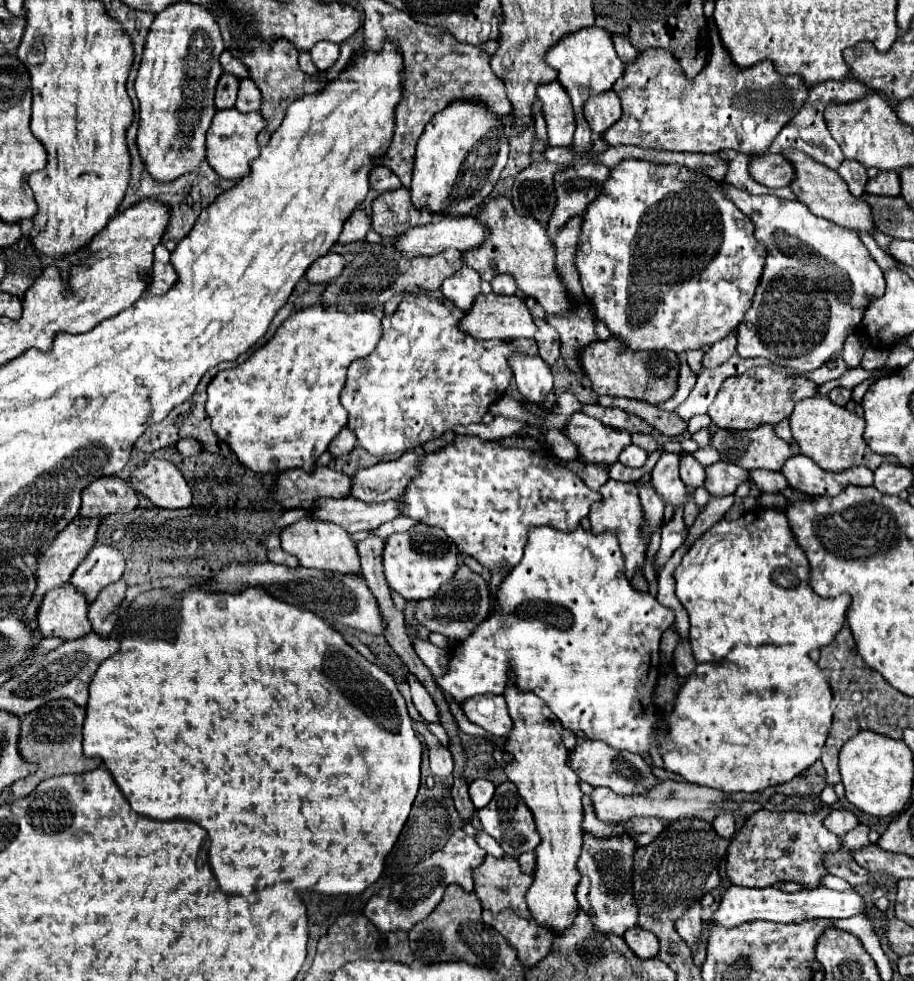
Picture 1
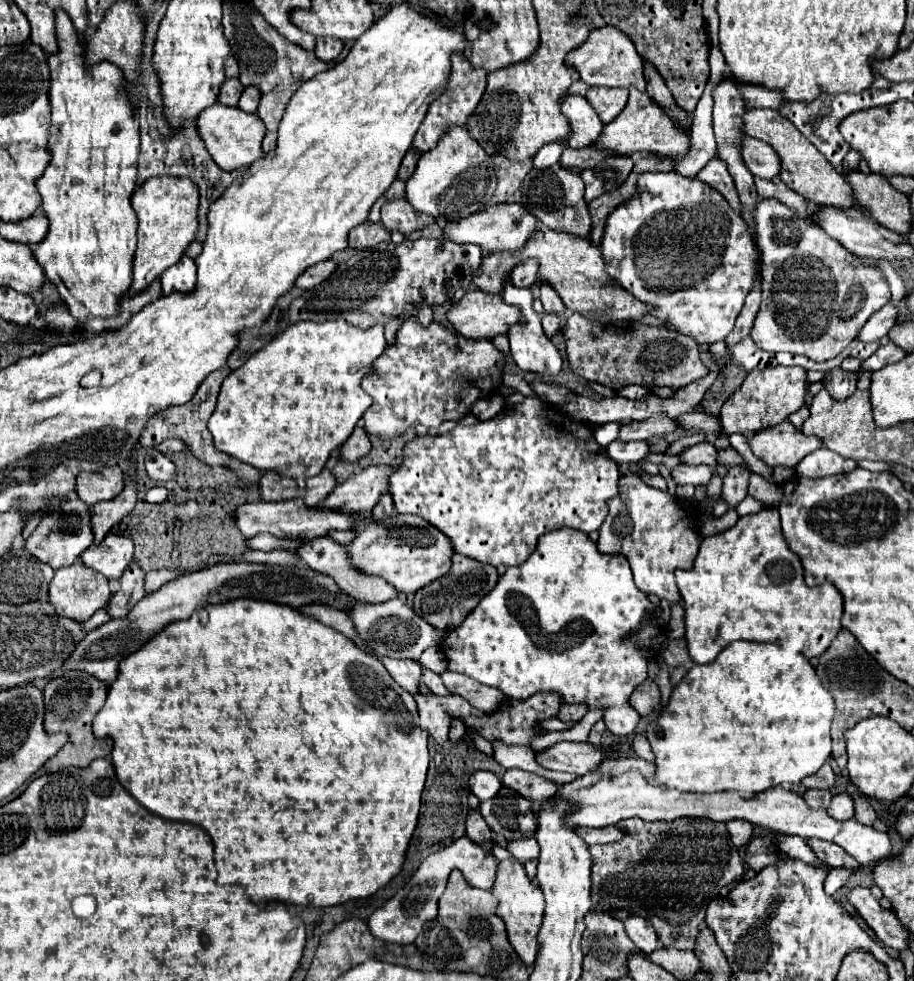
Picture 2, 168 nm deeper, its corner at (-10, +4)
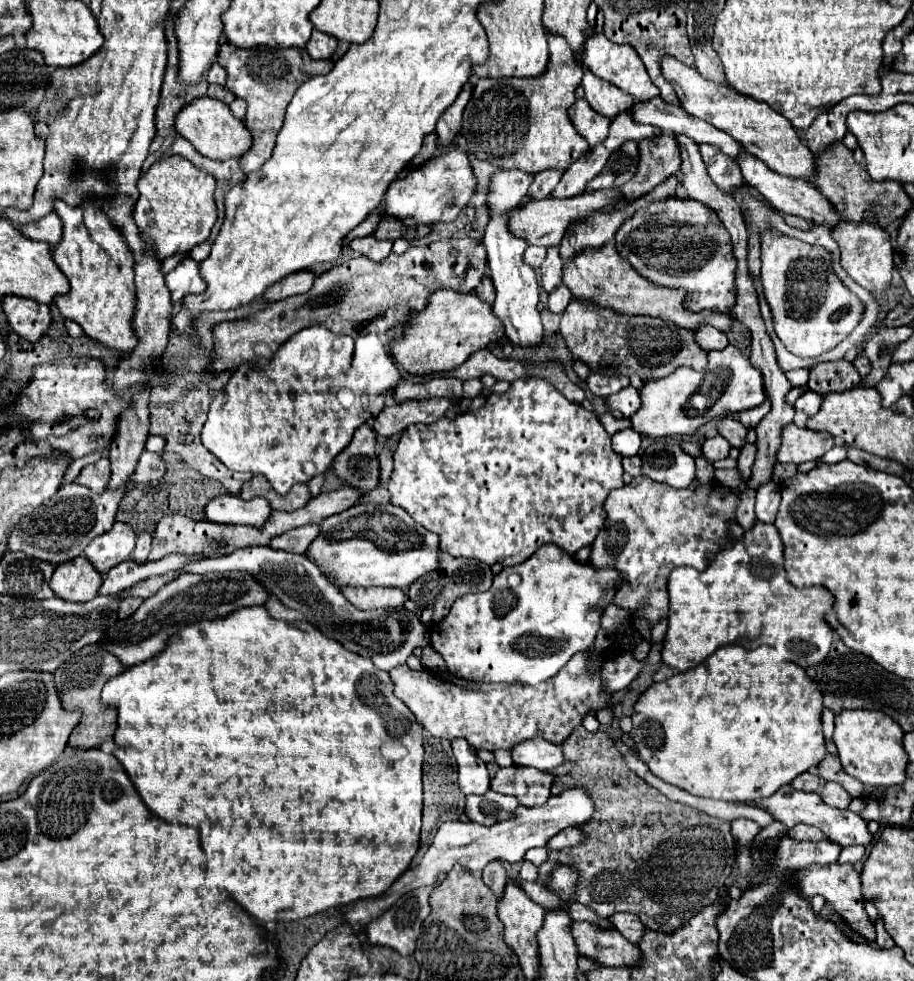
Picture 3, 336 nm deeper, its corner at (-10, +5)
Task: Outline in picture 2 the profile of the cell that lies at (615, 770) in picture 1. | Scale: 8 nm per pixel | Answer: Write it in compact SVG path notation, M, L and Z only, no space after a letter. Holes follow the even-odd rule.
M558 742L552 748L544 750L536 756L538 764L548 770L572 772L576 776L584 776L588 772L598 770L606 758L620 758L628 754L628 744L614 744L612 748L596 748L590 742Z

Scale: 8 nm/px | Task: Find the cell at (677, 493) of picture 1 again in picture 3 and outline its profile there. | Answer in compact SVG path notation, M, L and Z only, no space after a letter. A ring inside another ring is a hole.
M716 435L712 439L706 439L706 443L702 445L702 451L708 461L718 461L730 455L730 443L722 435Z

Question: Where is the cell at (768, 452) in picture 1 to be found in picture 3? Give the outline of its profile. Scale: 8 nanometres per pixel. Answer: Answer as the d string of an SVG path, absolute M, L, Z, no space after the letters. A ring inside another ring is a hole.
M794 423L786 425L782 431L780 463L806 463L822 457L822 453L834 447L834 437L830 433L816 433L810 429L800 429Z

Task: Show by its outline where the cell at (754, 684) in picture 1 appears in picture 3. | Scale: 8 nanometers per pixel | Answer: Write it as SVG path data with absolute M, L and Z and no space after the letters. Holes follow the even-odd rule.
M724 645L716 649L716 653L710 655L706 661L702 661L698 667L688 669L686 673L676 673L674 677L648 687L634 703L634 711L632 711L634 727L630 731L630 737L636 743L638 757L662 781L676 785L696 797L722 799L722 801L754 801L754 799L774 795L782 785L788 785L794 777L798 777L800 773L806 773L808 769L816 767L822 761L822 757L826 755L826 747L824 747L824 735L822 735L822 725L820 725L820 713L822 713L822 693L818 691L816 683L808 679L802 667L788 661L778 661L776 653L770 647L744 649L742 645Z

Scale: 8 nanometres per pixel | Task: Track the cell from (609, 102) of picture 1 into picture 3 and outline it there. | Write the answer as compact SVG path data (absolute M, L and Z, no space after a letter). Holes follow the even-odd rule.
M584 69L582 87L586 91L586 101L590 103L590 107L606 117L616 117L618 113L630 109L630 105L634 103L634 97L630 97L626 91L610 85L608 81L602 81L588 69Z

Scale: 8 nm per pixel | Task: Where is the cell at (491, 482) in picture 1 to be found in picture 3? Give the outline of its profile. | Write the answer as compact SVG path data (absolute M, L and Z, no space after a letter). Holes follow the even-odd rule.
M526 375L520 377L516 381L512 381L510 389L506 393L492 393L486 397L484 407L476 409L476 411L464 411L460 415L456 415L454 419L448 419L446 415L436 419L430 425L424 423L416 423L410 425L402 431L400 435L400 443L394 451L394 471L388 483L388 491L392 495L392 503L400 505L402 509L408 511L408 515L420 523L422 527L426 527L428 531L434 531L440 537L440 549L454 555L454 557L470 557L470 559L478 559L486 565L494 565L500 563L504 567L512 567L518 565L522 561L526 561L536 549L540 549L546 543L552 543L560 549L564 549L566 553L574 555L578 549L592 545L592 541L596 539L600 527L606 521L606 511L604 511L604 501L608 497L608 493L616 487L624 487L624 479L622 479L622 457L618 457L618 453L612 451L610 447L610 435L604 431L602 423L598 421L598 417L584 409L578 403L568 401L552 383L548 383L546 379L534 377L534 375Z

